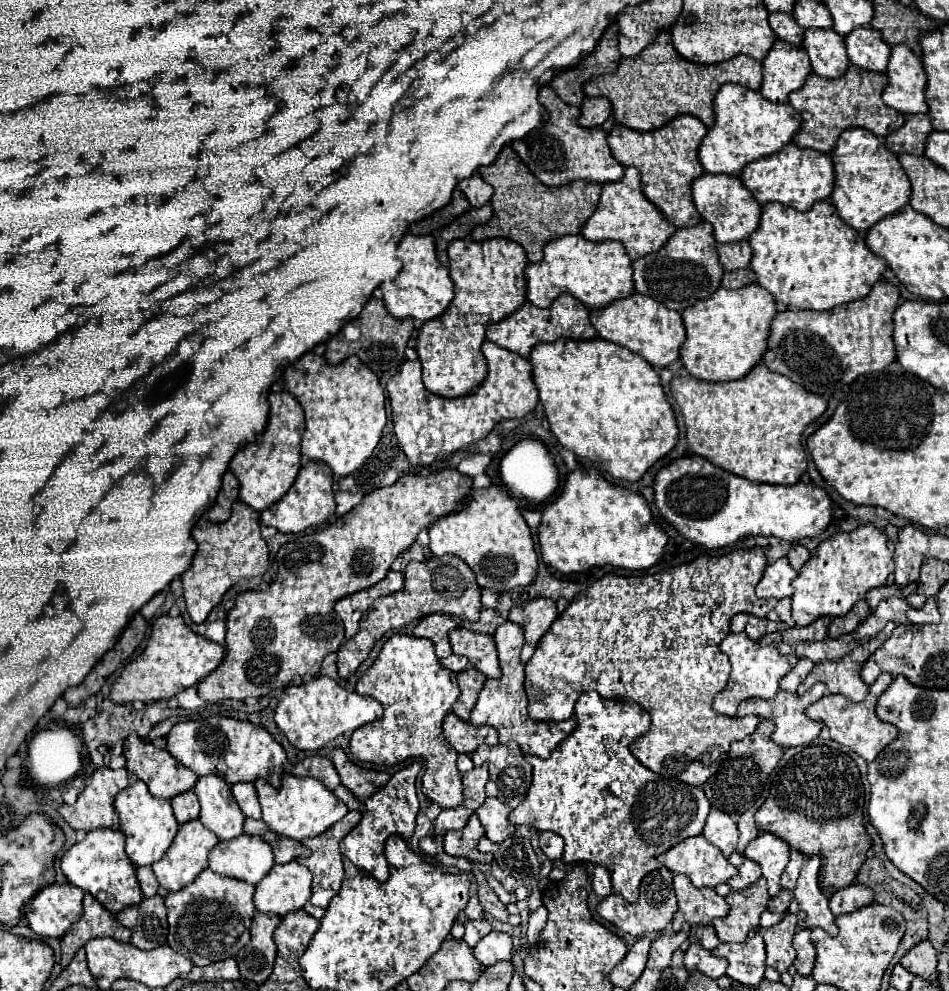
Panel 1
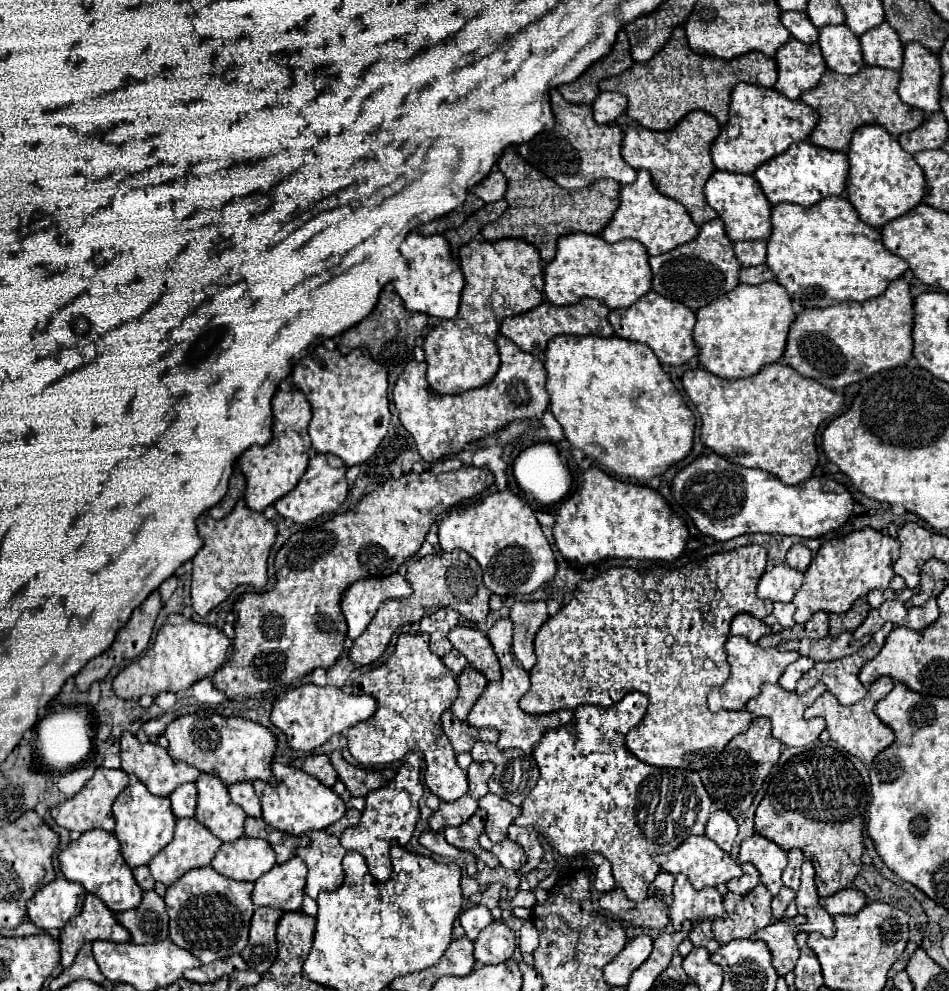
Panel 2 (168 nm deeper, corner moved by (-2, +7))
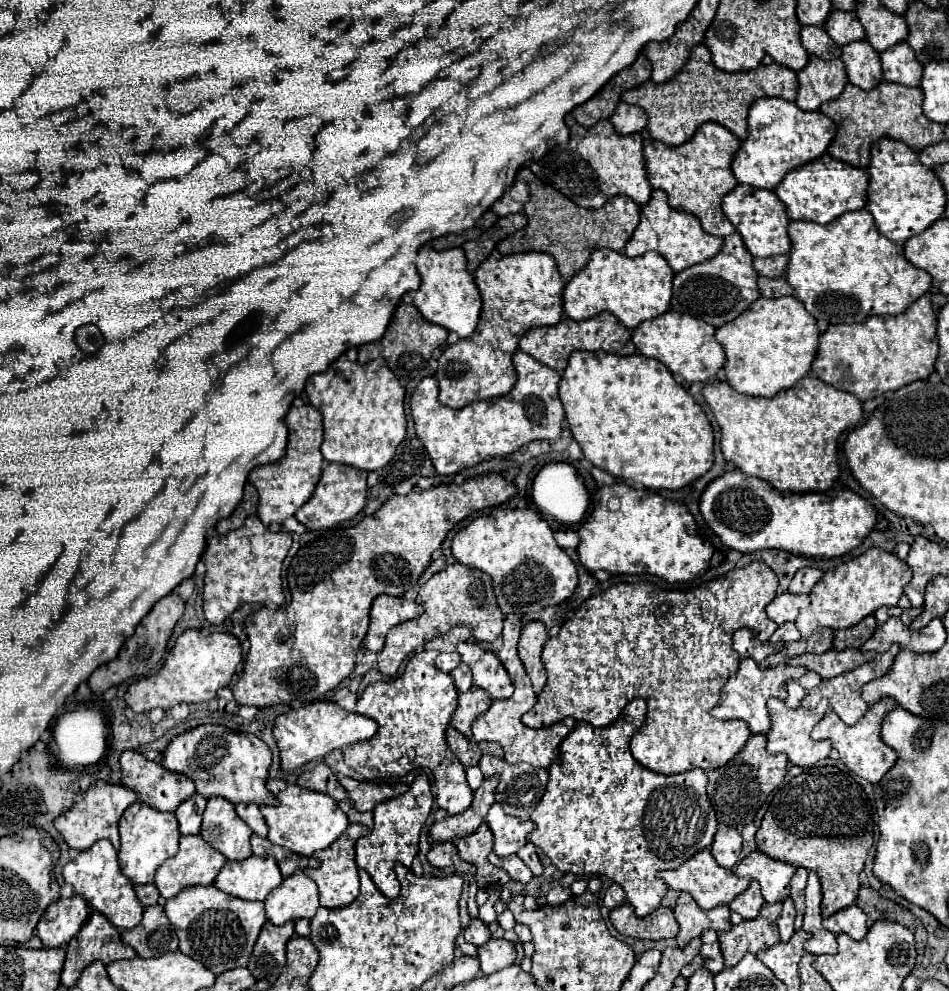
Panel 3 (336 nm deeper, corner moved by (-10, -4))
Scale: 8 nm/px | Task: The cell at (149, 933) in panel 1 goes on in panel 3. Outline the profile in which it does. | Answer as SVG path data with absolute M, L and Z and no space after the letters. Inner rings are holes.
M160 905L144 907L144 917L134 929L120 933L122 941L130 945L140 957L160 957L178 949L178 937Z

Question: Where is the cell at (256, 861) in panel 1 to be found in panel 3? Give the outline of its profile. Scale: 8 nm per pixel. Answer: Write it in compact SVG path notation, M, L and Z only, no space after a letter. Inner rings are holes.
M256 855L244 861L228 861L214 881L220 891L246 901L264 901L280 883L282 873L276 867L276 859Z

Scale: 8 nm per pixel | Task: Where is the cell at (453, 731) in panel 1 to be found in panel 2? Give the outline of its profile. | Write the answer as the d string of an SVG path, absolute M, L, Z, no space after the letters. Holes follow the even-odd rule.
M446 710L442 714L442 728L444 728L446 736L450 738L456 754L468 752L480 740L492 742L492 744L496 744L496 740L498 740L498 732L494 728L472 728L470 724L456 720L456 716L452 716L450 710Z

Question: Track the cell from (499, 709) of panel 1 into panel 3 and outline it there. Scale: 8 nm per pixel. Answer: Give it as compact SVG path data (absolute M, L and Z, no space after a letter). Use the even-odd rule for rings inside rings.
M506 615L504 619L504 631L502 631L502 649L496 653L498 659L502 661L502 665L506 667L516 691L510 699L504 699L504 701L494 701L490 705L490 709L476 717L474 723L472 723L472 741L474 743L480 743L480 741L496 741L502 745L504 749L504 759L508 763L518 763L518 761L526 761L534 767L544 767L548 769L552 763L560 763L560 755L558 755L558 747L560 743L564 741L564 737L570 733L570 727L566 727L563 722L555 723L546 729L530 729L526 725L522 725L520 717L524 713L528 713L534 703L536 703L536 695L532 691L532 685L530 685L530 679L526 675L526 671L518 657L518 651L516 651L516 643L520 639L520 631L522 631L522 621L518 615Z

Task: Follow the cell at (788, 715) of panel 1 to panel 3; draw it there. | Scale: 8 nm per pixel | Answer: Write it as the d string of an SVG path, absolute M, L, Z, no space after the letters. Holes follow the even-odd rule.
M770 699L768 701L768 711L770 711L770 719L772 719L772 729L770 733L766 735L768 741L766 741L766 749L776 755L776 753L784 753L788 755L790 763L792 765L798 765L798 767L814 767L818 761L826 759L832 745L828 741L814 741L810 739L810 731L812 727L828 713L828 699L822 699L820 705L816 709L802 709L802 707L796 707L796 709L790 709L784 705L784 701L780 699Z

